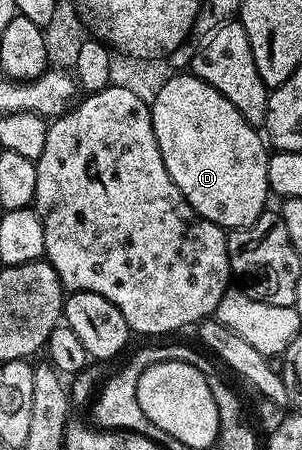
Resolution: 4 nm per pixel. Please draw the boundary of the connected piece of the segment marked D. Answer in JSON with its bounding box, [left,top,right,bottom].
[151,73,271,229]

